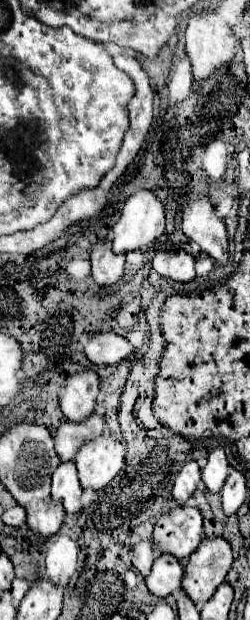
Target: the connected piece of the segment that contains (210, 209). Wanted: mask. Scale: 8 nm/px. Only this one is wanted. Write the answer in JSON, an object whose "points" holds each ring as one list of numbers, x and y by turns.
{"points":[[207,197,193,199,181,221,181,229,189,241,195,241,203,253,215,259,217,265,227,265,227,229,225,223,215,215,215,207]]}

